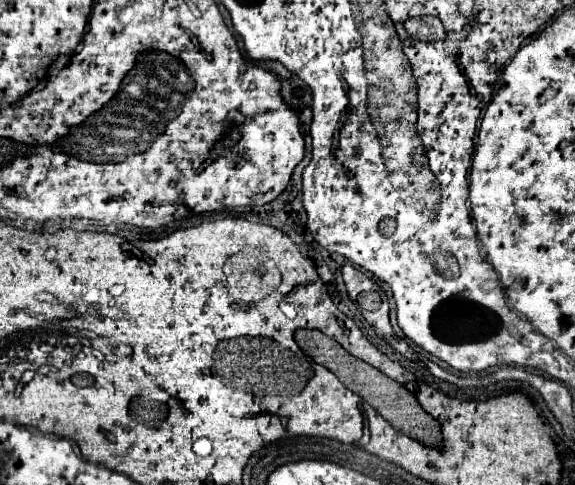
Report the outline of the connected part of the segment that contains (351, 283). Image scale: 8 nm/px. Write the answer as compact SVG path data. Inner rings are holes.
M346 263L342 267L342 277L344 277L346 289L348 289L348 295L352 297L352 301L356 301L356 295L362 291L382 291L374 279L370 279L362 269L354 267L352 263Z

